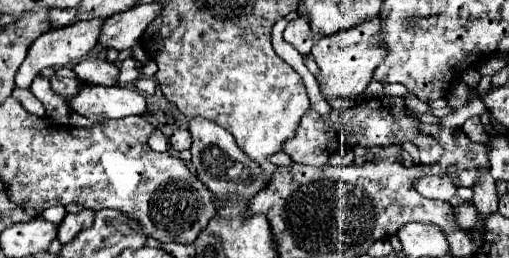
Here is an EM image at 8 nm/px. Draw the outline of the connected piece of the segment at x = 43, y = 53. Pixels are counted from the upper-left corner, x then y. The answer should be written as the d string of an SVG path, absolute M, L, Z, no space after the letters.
M94 17L90 21L76 21L68 27L62 27L62 29L52 29L44 35L40 35L28 49L28 55L24 59L24 63L20 65L18 73L16 73L16 87L24 87L28 89L30 83L34 81L34 77L44 69L44 67L62 67L66 63L72 63L72 61L78 61L82 59L96 43L98 43L98 37L100 37L100 31L102 31L102 25L106 23L104 17Z

